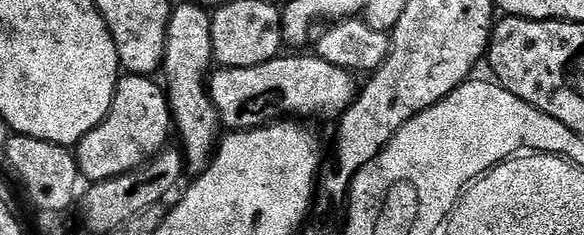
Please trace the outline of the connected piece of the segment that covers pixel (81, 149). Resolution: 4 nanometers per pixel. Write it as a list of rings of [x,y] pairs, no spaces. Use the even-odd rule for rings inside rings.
[[[125,73],[116,83],[114,100],[110,104],[110,112],[101,120],[96,127],[74,147],[76,163],[80,166],[81,175],[89,183],[110,180],[114,176],[128,174],[131,170],[138,169],[139,166],[146,165],[152,158],[156,157],[161,150],[169,145],[168,130],[173,129],[172,107],[168,101],[165,87],[156,83],[155,77],[146,74]]]

